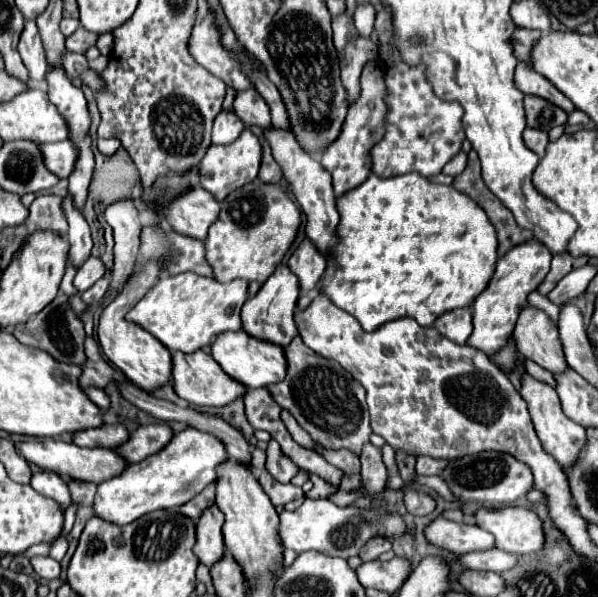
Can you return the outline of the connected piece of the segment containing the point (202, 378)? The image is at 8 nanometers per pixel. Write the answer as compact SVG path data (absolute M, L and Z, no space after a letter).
M203 350L185 354L185 352L173 352L173 390L179 398L193 406L225 406L233 402L237 396L245 392L243 384L235 384L233 378L229 378L221 366Z

